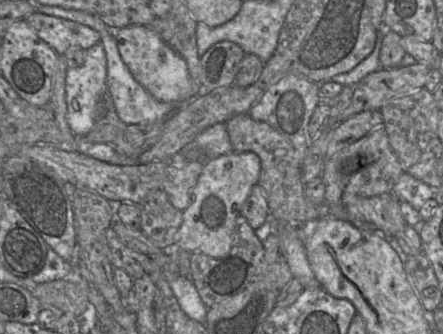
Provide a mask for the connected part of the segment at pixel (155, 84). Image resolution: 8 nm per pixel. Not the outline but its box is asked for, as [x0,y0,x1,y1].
[114,25,192,103]

